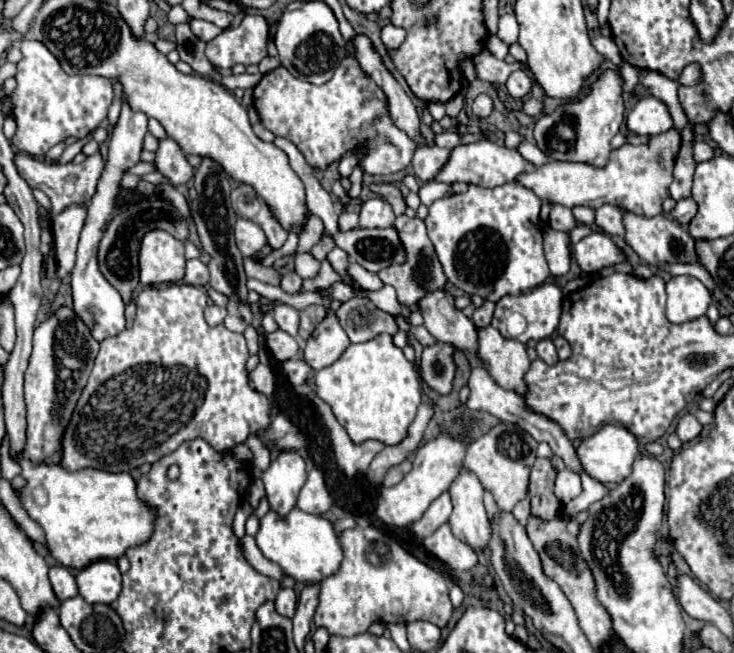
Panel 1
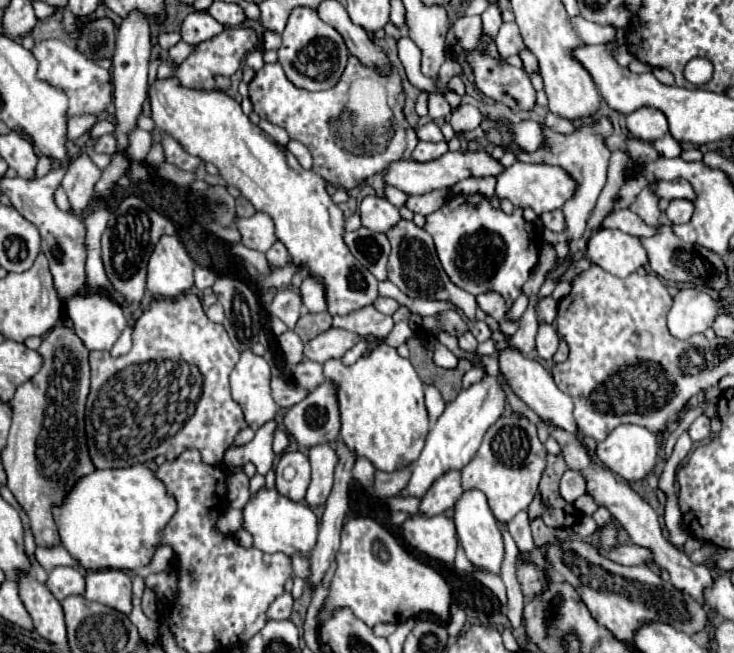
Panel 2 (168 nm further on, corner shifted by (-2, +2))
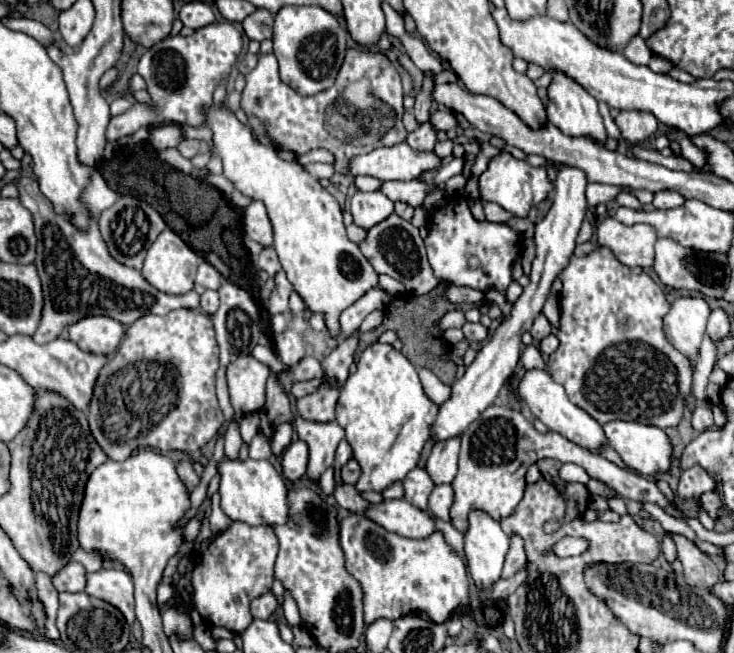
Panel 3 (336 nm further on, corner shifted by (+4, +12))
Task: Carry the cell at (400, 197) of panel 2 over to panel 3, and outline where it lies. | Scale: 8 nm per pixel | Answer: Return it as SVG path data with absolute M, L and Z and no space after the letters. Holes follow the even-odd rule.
M357 176L355 178L355 186L357 186L357 190L371 192L371 190L379 190L381 182L377 178L371 178L371 176Z

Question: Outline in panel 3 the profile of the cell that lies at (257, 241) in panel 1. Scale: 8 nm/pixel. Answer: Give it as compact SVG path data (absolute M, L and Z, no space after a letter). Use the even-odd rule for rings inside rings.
M253 200L245 214L243 214L243 228L245 234L263 244L263 246L271 246L273 244L273 226L269 224L269 216L267 216L267 208L261 200Z

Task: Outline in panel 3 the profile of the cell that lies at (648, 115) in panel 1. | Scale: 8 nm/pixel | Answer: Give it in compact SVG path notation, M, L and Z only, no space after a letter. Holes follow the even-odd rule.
M627 110L615 116L615 124L621 130L621 136L627 144L641 144L647 142L657 132L657 118L649 112Z

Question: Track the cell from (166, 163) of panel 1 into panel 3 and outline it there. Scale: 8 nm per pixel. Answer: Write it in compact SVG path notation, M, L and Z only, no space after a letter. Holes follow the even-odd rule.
M185 138L185 140L179 144L179 152L181 152L185 158L193 158L193 156L199 152L199 140L189 140L189 138Z

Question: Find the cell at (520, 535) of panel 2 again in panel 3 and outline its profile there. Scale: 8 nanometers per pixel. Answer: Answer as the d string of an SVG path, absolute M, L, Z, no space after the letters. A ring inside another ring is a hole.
M513 534L511 548L509 548L509 554L507 554L505 566L503 566L503 578L515 576L525 566L525 562L527 562L527 558L525 558L525 550L523 550L523 540L517 534Z

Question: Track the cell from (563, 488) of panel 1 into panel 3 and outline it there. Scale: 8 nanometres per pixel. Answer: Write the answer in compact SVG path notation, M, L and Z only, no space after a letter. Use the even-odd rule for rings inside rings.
M563 464L561 470L559 470L559 476L565 482L581 482L581 484L587 484L587 480L589 480L589 474L581 466L577 466L577 464Z

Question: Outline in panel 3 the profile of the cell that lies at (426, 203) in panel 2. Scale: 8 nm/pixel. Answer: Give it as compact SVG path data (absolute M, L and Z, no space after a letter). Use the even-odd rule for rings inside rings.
M395 180L395 182L383 182L381 184L381 192L385 194L385 196L389 196L391 200L401 200L401 202L407 202L407 204L411 204L413 208L417 208L417 206L421 206L421 202L423 202L423 198L429 194L429 192L433 192L435 188L431 186L431 184L423 184L423 182L419 182L419 180L409 180L409 182L399 182L399 180Z

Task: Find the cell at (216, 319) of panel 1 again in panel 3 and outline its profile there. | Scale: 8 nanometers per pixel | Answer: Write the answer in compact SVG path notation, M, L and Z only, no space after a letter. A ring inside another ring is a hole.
M207 290L203 296L201 296L201 310L205 314L215 314L219 308L219 294L215 290Z

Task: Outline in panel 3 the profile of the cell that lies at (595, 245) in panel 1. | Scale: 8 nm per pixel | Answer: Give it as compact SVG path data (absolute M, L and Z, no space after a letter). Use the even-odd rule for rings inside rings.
M607 218L597 224L597 242L613 250L617 260L629 268L653 266L657 232L649 224L625 226L615 218Z

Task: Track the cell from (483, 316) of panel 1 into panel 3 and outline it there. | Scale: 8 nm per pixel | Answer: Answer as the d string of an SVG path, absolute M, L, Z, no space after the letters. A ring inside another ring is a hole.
M467 322L461 330L463 330L469 344L481 344L487 340L487 334L489 334L483 324L471 324L471 322Z

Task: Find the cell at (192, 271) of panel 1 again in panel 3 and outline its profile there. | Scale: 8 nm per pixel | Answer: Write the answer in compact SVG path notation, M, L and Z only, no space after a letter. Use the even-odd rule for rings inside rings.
M203 262L199 266L195 282L201 284L203 288L207 288L207 290L219 290L219 286L221 286L221 274L209 262Z

